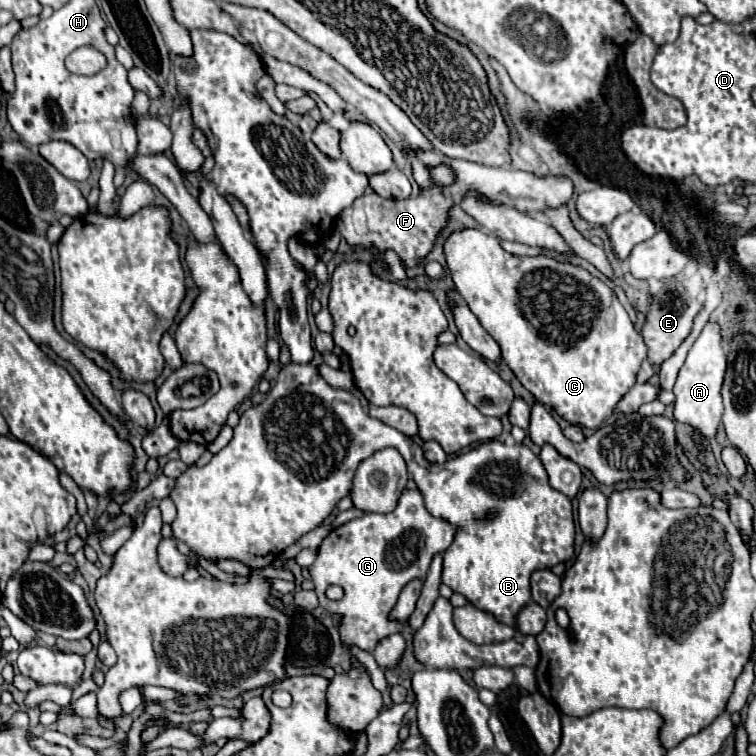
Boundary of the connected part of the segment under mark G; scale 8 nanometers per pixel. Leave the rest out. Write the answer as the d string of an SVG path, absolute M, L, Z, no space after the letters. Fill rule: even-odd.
M405 489L391 513L365 513L361 519L353 519L333 529L319 545L317 559L309 573L315 583L319 605L343 617L339 629L343 643L373 651L379 639L399 633L403 625L389 621L387 615L397 603L401 589L409 581L425 577L433 555L445 551L451 545L453 535L455 527L433 517L425 509L423 497L417 489ZM329 585L339 585L345 591L343 599L327 599L325 591Z

